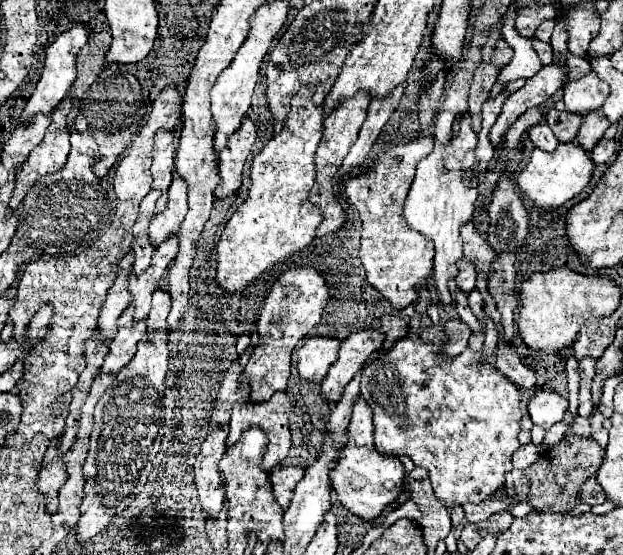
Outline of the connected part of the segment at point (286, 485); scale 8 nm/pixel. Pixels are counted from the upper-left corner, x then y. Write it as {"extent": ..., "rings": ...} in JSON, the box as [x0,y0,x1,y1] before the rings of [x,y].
{"extent":[270,467,304,509],"rings":[[[276,467],[270,473],[274,499],[280,503],[282,509],[288,509],[292,491],[294,491],[296,483],[302,479],[302,475],[304,475],[304,469],[300,469],[300,467]]]}

